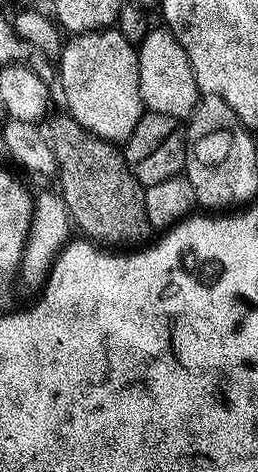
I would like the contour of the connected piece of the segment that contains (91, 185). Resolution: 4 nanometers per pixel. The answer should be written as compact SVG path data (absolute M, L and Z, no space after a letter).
M67 112L60 114L47 122L46 136L54 151L56 168L58 170L58 182L60 191L58 197L64 203L64 208L70 218L71 224L81 229L85 238L96 243L103 243L108 247L120 247L123 241L143 242L144 236L150 233L146 207L144 206L144 189L140 182L134 179L130 167L124 161L124 154L113 142L98 139L92 133L84 132L84 128L77 123Z

